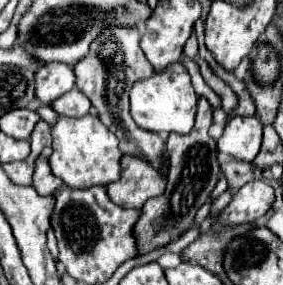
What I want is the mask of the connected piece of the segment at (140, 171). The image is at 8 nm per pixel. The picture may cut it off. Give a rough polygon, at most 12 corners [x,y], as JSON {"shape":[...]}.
{"shape":[[135,156],[121,158],[109,198],[141,210],[161,196],[165,178]]}

